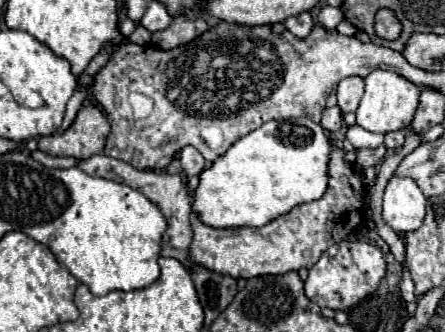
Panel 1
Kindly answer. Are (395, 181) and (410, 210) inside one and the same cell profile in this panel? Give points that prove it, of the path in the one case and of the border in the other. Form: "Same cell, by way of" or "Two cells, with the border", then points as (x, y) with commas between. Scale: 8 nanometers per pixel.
Same cell, by way of (400, 196)

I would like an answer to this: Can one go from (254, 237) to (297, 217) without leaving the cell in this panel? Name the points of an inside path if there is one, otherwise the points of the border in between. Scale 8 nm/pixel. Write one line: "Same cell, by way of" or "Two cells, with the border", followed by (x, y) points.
Same cell, by way of (273, 250), (286, 231)

